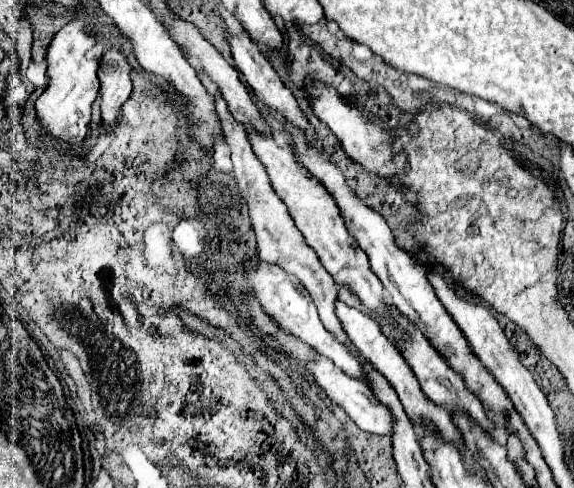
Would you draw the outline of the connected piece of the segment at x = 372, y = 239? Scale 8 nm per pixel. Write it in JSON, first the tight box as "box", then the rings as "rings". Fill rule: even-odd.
{"box":[275,113,513,427],"rings":[[[275,113],[275,119],[277,119],[277,121],[287,129],[287,133],[291,135],[295,159],[299,161],[299,165],[305,167],[313,177],[317,177],[317,179],[327,187],[327,191],[333,195],[333,199],[337,201],[337,207],[339,207],[339,211],[341,211],[341,215],[343,215],[343,221],[345,221],[349,233],[357,239],[357,243],[363,247],[363,251],[367,251],[369,261],[371,261],[371,269],[373,269],[373,271],[377,273],[377,277],[381,279],[381,283],[383,283],[383,287],[385,287],[385,291],[387,291],[387,295],[389,295],[389,299],[391,299],[391,305],[397,307],[399,313],[401,313],[403,317],[407,317],[423,335],[427,335],[427,339],[435,345],[437,351],[441,351],[441,355],[443,355],[445,359],[449,359],[451,367],[455,367],[455,369],[463,375],[465,383],[481,397],[481,401],[485,403],[489,415],[495,419],[495,425],[499,427],[499,411],[503,411],[503,407],[513,407],[513,405],[511,405],[509,397],[505,395],[503,387],[497,385],[497,381],[493,379],[493,375],[481,365],[481,361],[479,361],[479,359],[473,355],[473,351],[469,349],[467,339],[463,337],[461,329],[455,325],[455,321],[451,319],[451,315],[449,315],[449,313],[445,311],[445,307],[439,303],[439,299],[437,299],[437,295],[435,295],[431,283],[427,283],[427,277],[425,277],[423,267],[419,267],[419,265],[415,265],[415,263],[411,263],[411,261],[407,259],[405,251],[401,251],[401,249],[397,247],[395,237],[393,237],[389,225],[385,223],[385,219],[383,219],[375,209],[367,207],[367,205],[361,201],[361,197],[347,185],[345,175],[341,173],[341,169],[339,169],[335,163],[331,163],[331,161],[327,159],[323,147],[321,147],[319,143],[307,141],[309,135],[303,133],[303,131],[301,131],[299,127],[295,127],[293,123],[289,123],[283,115]],[[297,143],[303,143],[303,145],[305,145],[305,155],[299,155]]]}

